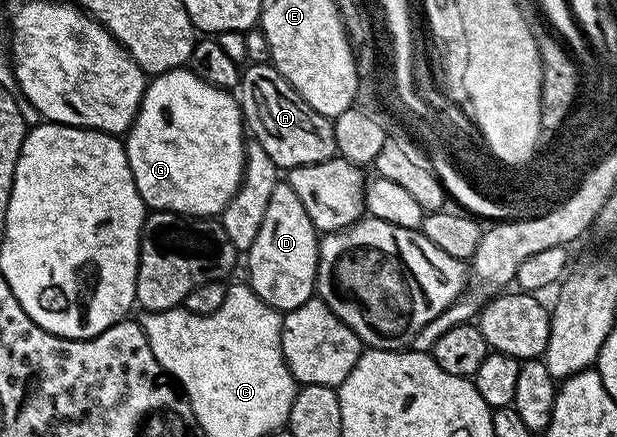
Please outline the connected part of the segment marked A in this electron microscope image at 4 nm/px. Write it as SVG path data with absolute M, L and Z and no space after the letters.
M247 63L241 69L236 99L242 109L242 119L247 133L276 162L279 170L303 168L316 162L335 159L338 147L334 125L320 115L280 75L273 64Z

